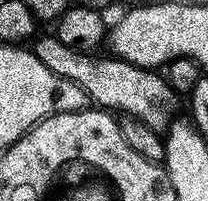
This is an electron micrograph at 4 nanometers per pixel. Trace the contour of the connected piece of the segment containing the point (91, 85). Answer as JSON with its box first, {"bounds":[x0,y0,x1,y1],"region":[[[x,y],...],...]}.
{"bounds":[30,35,178,131],"region":[[[55,35],[33,37],[30,48],[38,59],[42,59],[44,66],[54,71],[54,75],[62,75],[62,79],[78,82],[89,102],[105,111],[137,117],[142,123],[146,123],[146,127],[157,131],[167,130],[177,116],[178,94],[161,74],[159,77],[156,69],[143,69],[140,65],[124,61],[115,55],[96,57],[98,55],[91,52],[76,52],[60,42]]]}

